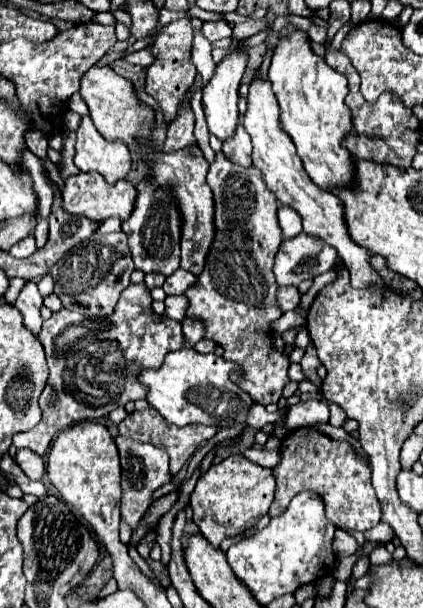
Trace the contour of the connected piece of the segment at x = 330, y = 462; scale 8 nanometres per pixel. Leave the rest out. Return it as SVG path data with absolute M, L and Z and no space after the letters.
M312 426L290 432L284 438L282 460L272 472L276 478L276 494L268 512L272 518L280 516L280 512L288 508L288 502L302 490L312 490L322 496L326 516L336 528L366 532L382 518L382 508L370 482L368 462L360 458L348 442L332 440Z

